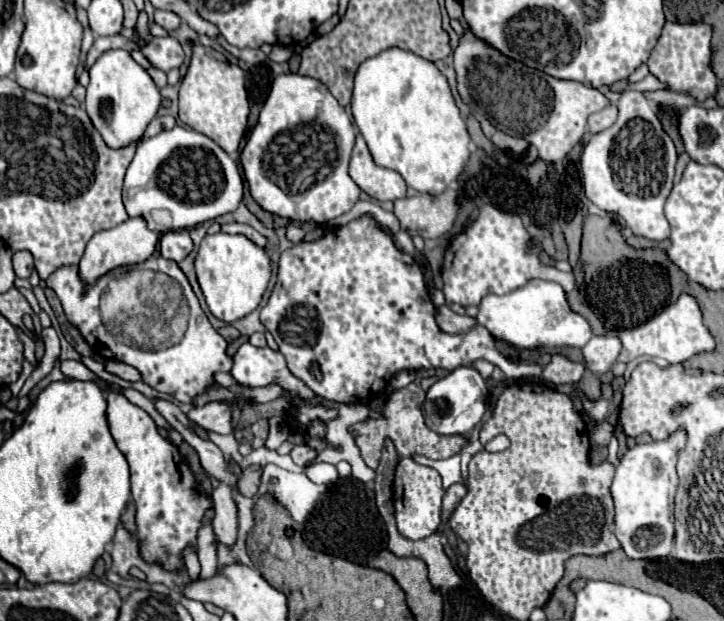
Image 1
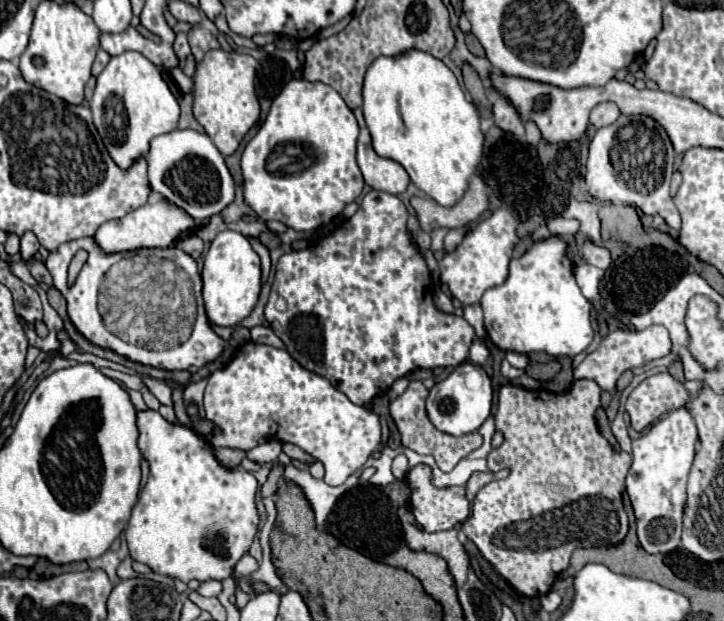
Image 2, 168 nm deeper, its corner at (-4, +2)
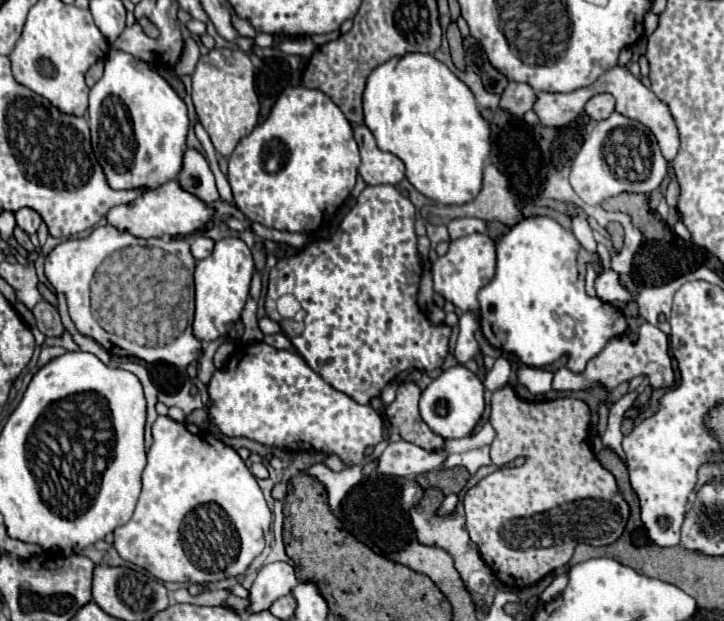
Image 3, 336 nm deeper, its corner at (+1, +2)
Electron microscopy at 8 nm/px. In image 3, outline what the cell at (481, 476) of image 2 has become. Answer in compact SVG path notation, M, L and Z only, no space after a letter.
M489 464L489 466L479 468L477 474L471 476L471 480L467 482L467 486L459 493L459 503L451 516L445 516L445 518L443 518L443 516L435 516L435 511L438 508L431 508L431 506L429 506L429 500L425 500L425 495L419 504L411 510L411 520L413 520L413 524L415 524L415 534L417 534L419 542L421 542L421 544L427 544L427 546L439 546L439 548L451 552L451 556L453 556L453 560L455 560L455 568L459 570L459 574L463 576L463 580L467 580L471 572L475 572L475 570L485 570L485 568L487 568L487 564L483 562L483 558L481 558L481 554L479 554L477 544L471 542L471 538L469 538L469 534L467 534L465 528L466 517L462 504L463 495L469 488L473 488L481 478L485 478L487 474L491 474L491 472L495 472L495 470L497 470L497 466L495 466L495 464Z

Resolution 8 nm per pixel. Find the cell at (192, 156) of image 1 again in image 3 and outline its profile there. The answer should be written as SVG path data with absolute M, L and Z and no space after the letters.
M187 148L183 158L183 170L177 180L179 184L183 184L183 188L187 188L191 194L199 196L207 204L213 204L219 200L219 192L215 186L215 178L209 170L209 164L205 156L197 150Z

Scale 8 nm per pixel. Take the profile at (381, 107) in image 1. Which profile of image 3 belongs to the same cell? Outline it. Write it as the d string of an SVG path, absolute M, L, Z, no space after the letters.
M405 54L375 68L363 94L365 126L373 132L377 146L399 156L407 168L407 180L427 198L441 204L467 204L483 184L483 166L491 152L489 122L481 116L475 96L443 62L431 54Z

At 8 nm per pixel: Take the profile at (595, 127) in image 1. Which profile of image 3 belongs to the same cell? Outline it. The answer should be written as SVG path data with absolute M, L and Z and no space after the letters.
M597 94L585 104L585 112L593 120L605 120L615 110L615 98L611 94Z

